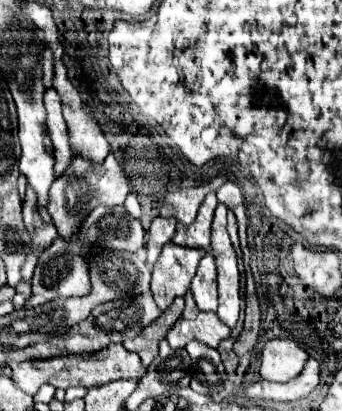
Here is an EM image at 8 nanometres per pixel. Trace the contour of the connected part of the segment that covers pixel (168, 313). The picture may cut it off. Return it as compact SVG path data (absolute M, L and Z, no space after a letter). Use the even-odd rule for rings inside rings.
M180 297L154 323L150 323L140 335L136 335L134 339L124 341L122 345L128 351L138 353L140 359L142 359L142 365L148 367L152 363L152 359L158 355L158 343L160 343L160 339L164 339L166 331L180 319L182 309L184 309L184 299Z

